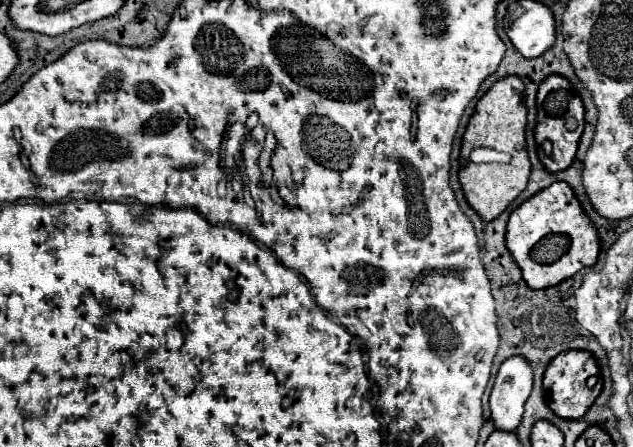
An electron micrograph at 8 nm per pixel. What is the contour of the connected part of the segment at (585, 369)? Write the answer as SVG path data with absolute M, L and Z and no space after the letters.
M564 351L558 357L554 357L550 361L550 365L546 367L544 381L542 381L546 399L548 399L548 407L554 411L554 415L558 415L562 419L580 419L602 391L602 385L592 387L592 389L586 387L586 379L592 375L598 375L598 373L600 373L598 363L588 351Z

